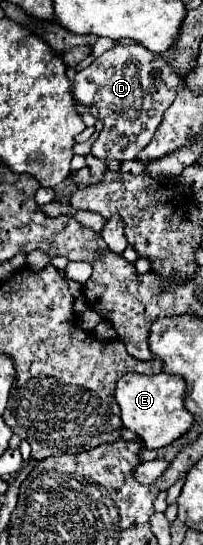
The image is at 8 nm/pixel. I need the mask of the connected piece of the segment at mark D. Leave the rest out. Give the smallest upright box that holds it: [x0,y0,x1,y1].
[74,45,180,127]

